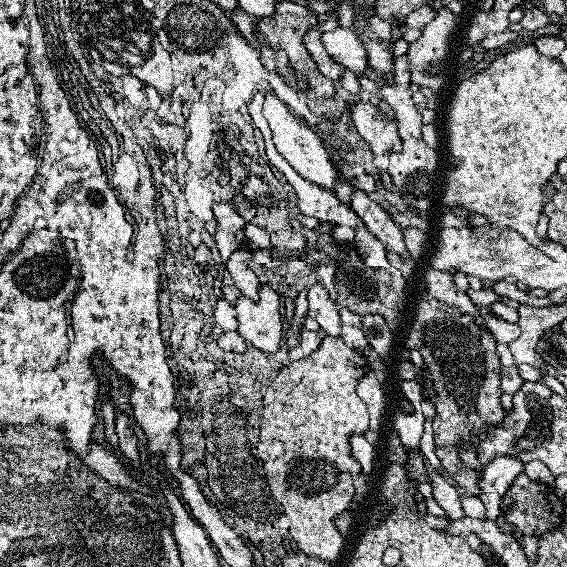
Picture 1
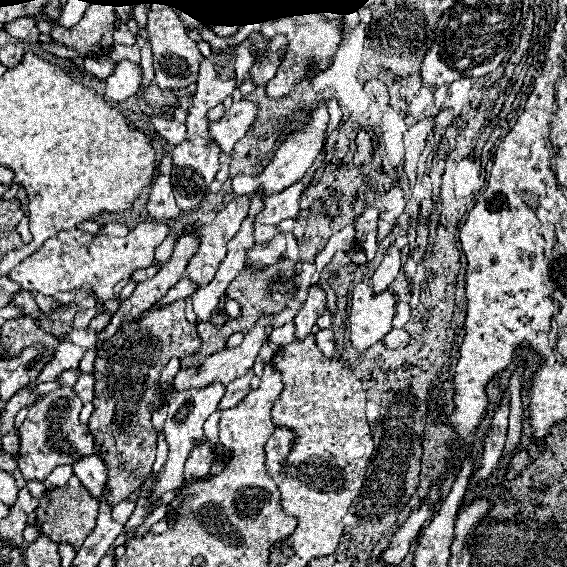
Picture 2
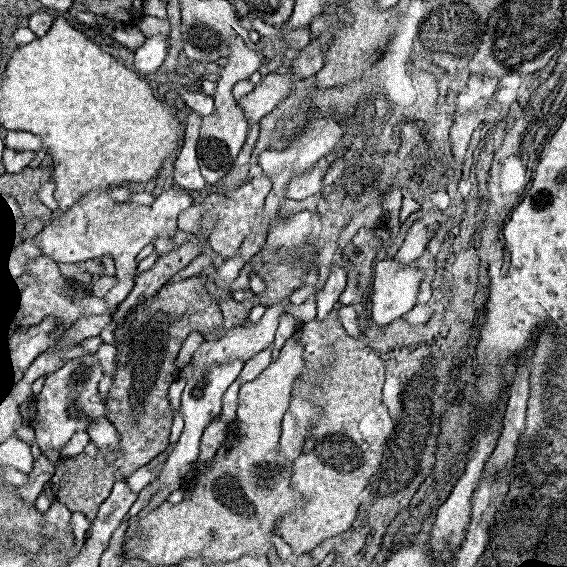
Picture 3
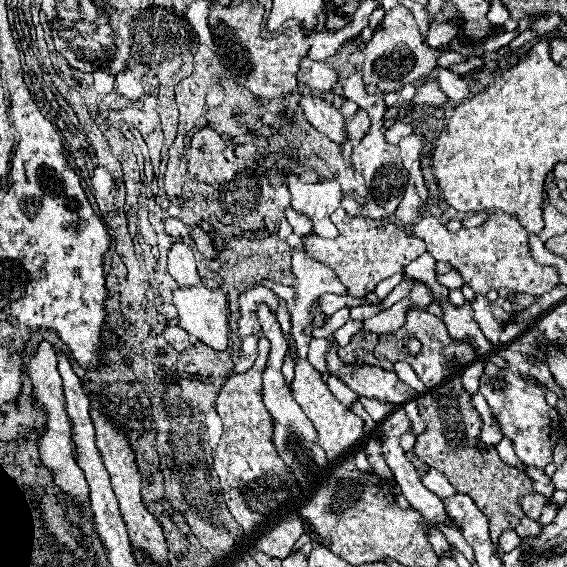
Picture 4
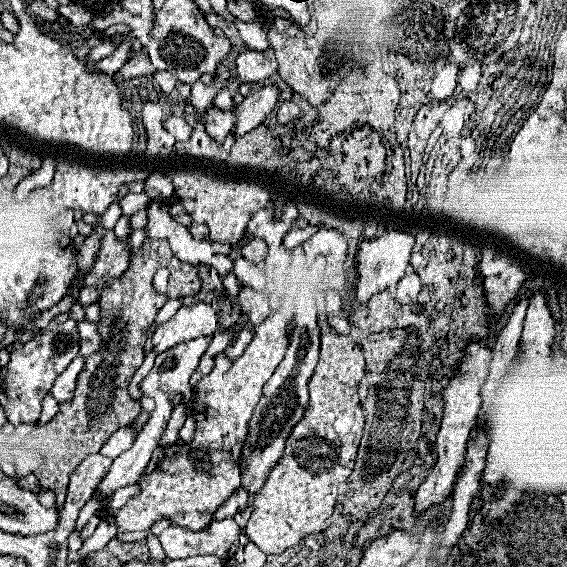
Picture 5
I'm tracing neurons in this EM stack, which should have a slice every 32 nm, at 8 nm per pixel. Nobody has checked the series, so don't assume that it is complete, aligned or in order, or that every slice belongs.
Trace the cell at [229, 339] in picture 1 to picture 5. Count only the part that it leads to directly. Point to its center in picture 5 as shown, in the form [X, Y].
[407, 288]

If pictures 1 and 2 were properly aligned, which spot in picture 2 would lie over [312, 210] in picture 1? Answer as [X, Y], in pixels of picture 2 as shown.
[288, 211]

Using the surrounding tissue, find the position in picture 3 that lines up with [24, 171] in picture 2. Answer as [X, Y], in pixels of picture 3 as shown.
[50, 138]

